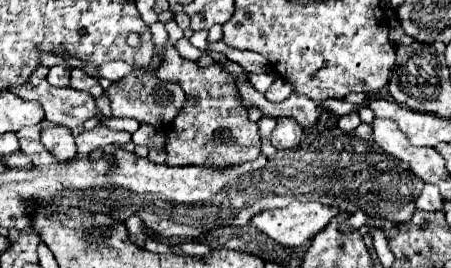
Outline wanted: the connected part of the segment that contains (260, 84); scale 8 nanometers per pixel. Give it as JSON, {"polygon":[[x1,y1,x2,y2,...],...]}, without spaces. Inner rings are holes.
{"polygon":[[249,74,249,82,253,82,253,88,257,90,257,92,261,92,261,94,265,94,267,90,269,90,269,86,273,84,273,80,275,80,275,76,273,74]]}

